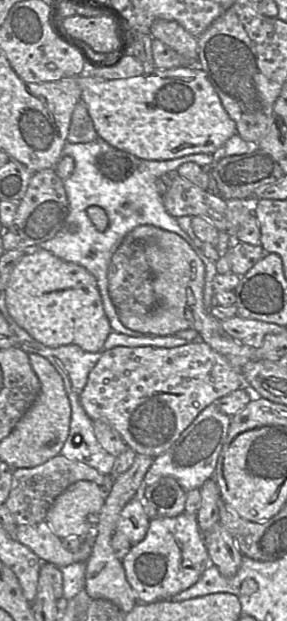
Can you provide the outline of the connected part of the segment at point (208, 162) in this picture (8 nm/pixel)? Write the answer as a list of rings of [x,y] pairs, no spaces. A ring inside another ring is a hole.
[[[101,137],[89,143],[65,143],[62,157],[70,156],[75,162],[75,168],[71,176],[62,180],[69,203],[66,224],[51,240],[37,246],[27,247],[23,249],[23,252],[27,255],[36,252],[38,249],[43,249],[61,260],[84,267],[97,280],[104,312],[109,320],[112,332],[131,337],[146,337],[147,335],[124,327],[118,318],[117,311],[108,293],[107,270],[109,262],[123,239],[138,226],[152,225],[173,232],[184,239],[203,262],[205,267],[203,301],[207,308],[210,308],[215,303],[215,290],[212,280],[217,273],[216,263],[203,254],[203,251],[195,245],[188,234],[179,226],[176,218],[167,213],[163,205],[162,196],[158,193],[156,186],[156,180],[160,176],[169,171],[177,171],[182,164],[187,162],[195,163],[203,169],[209,169],[213,163],[213,156],[210,154],[194,154],[165,161],[141,159],[140,165],[128,178],[123,181],[113,181],[104,176],[98,168],[98,158],[114,149]],[[90,206],[98,206],[105,211],[108,220],[107,228],[104,231],[97,230],[93,221],[88,216],[87,209]]]

